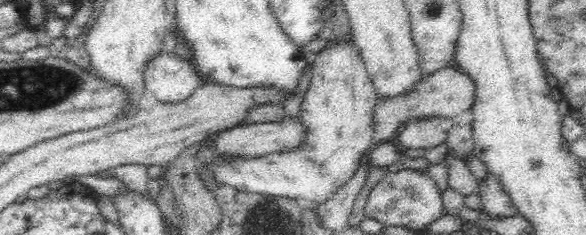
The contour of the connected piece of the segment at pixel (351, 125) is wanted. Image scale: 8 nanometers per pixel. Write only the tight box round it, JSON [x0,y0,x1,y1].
[197,39,378,206]

